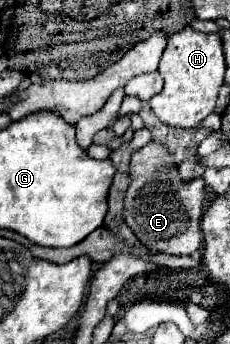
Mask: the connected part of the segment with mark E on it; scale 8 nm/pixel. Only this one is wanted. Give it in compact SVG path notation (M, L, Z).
M151 142L131 154L129 164L131 184L125 190L123 220L133 230L137 240L153 252L167 252L175 256L189 256L201 248L201 216L205 181L195 178L187 184L179 182L177 166L171 164L165 146Z

